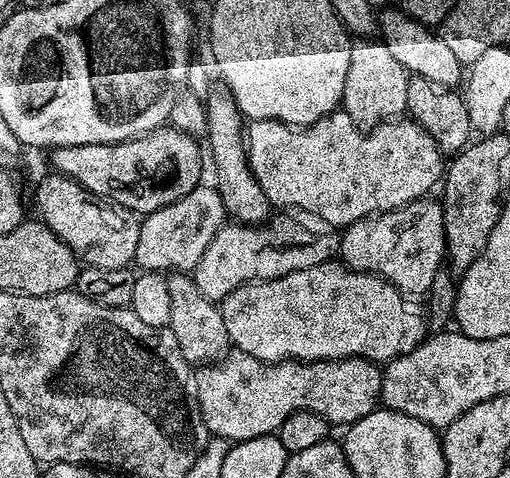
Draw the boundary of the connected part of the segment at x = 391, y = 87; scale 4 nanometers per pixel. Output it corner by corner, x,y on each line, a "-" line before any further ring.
372,39
357,40
350,51
350,71
346,71
343,112
350,115
352,124
361,131
375,129
389,119
399,118
408,108
406,91
409,80
408,70
390,55
390,51
386,51
384,44

